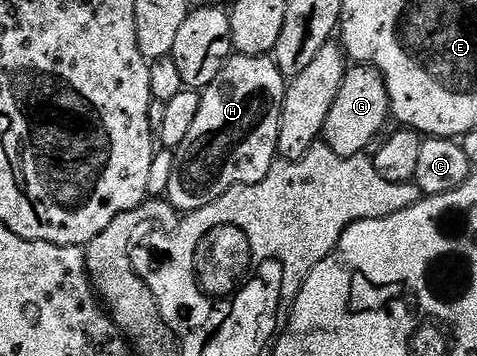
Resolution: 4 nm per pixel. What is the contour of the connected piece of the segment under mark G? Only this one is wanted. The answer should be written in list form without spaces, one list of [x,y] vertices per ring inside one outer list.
[[[349,65],[344,72],[342,88],[338,88],[338,96],[334,96],[330,116],[326,116],[323,145],[330,147],[335,154],[343,158],[364,154],[367,146],[381,137],[380,129],[387,122],[390,122],[390,103],[384,78],[373,66]]]

